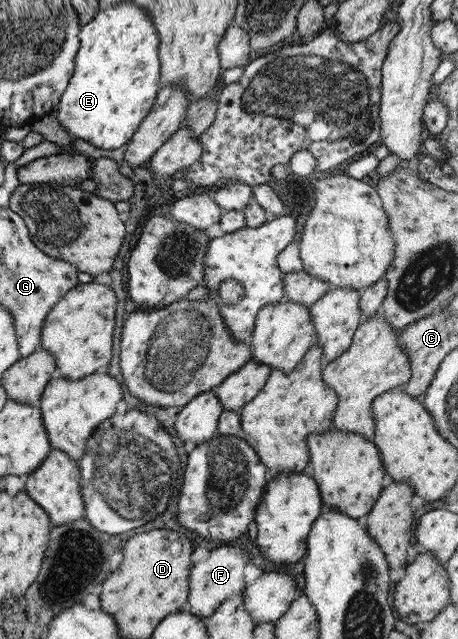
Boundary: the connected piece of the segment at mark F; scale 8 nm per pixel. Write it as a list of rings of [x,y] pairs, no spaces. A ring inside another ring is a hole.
[[[225,543],[211,546],[209,557],[189,570],[187,600],[184,609],[191,615],[206,618],[215,611],[219,604],[222,604],[223,600],[238,596],[248,582],[243,575],[243,569],[247,563],[249,563],[249,555],[241,547]]]

